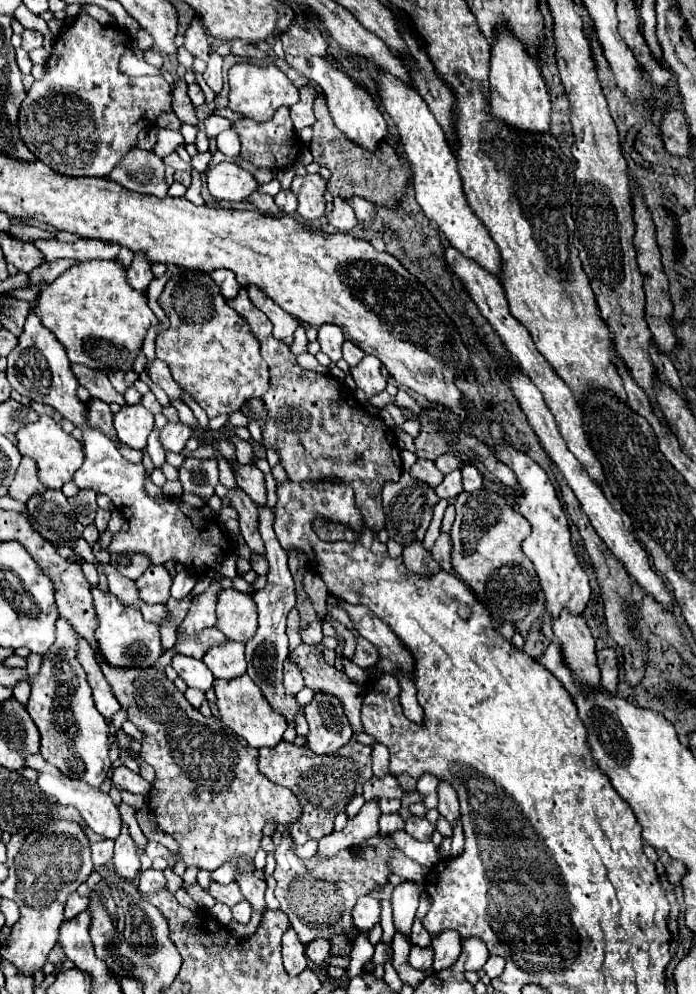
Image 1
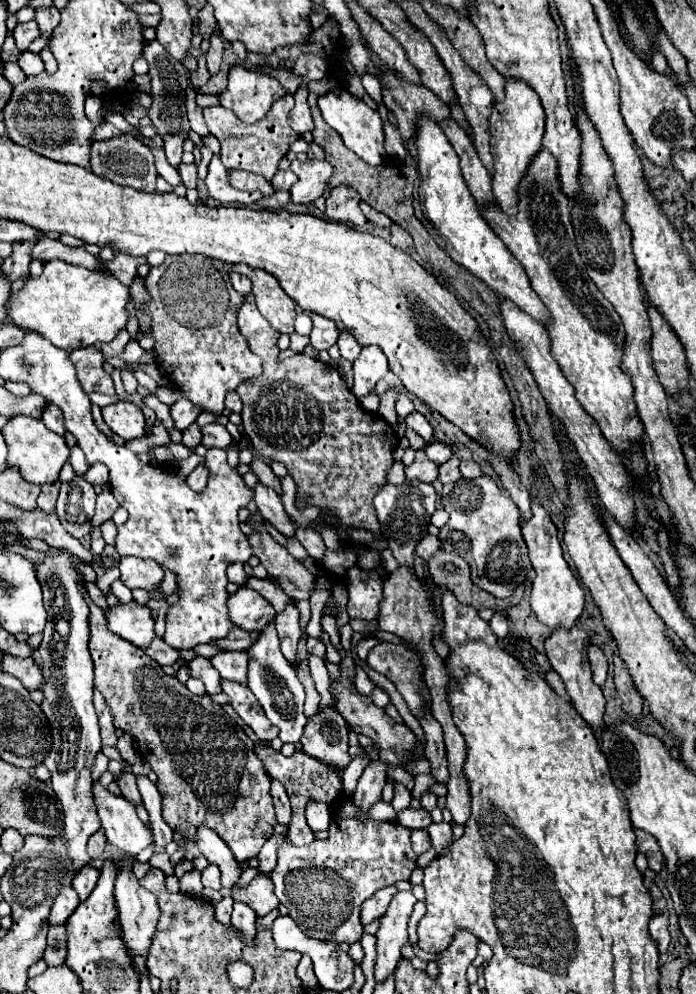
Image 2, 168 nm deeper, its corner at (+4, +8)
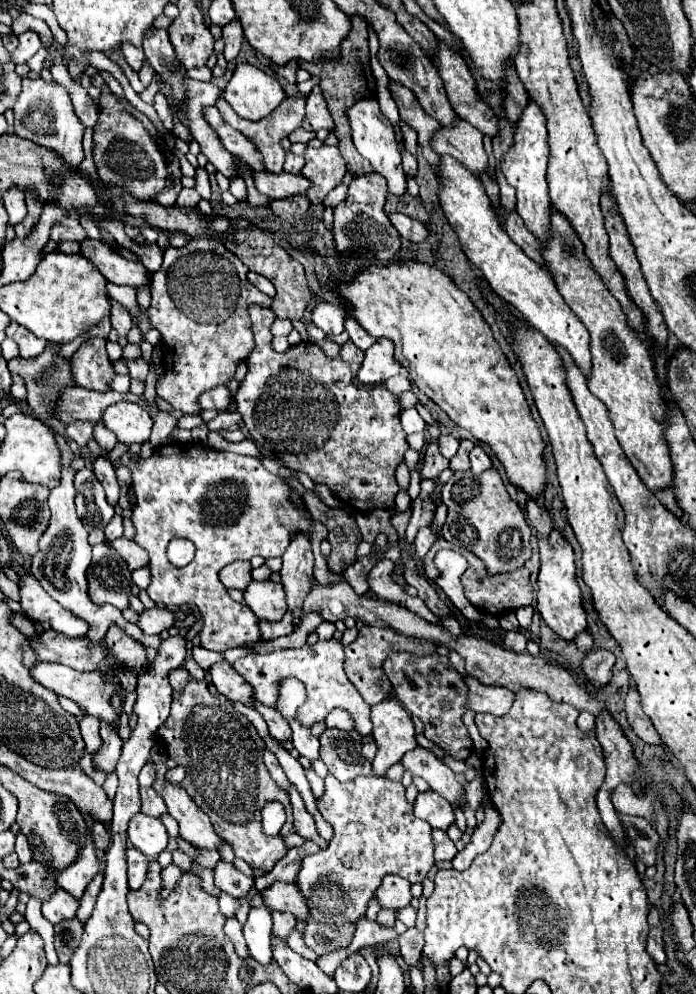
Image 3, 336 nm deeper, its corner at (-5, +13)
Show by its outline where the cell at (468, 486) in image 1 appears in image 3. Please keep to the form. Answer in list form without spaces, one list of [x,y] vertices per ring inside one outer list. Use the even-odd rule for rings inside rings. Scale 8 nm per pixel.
[[[475,446],[469,456],[471,456],[471,470],[473,470],[475,474],[481,474],[481,472],[485,472],[487,468],[491,468],[491,458],[487,456],[487,452],[485,452],[481,446]]]

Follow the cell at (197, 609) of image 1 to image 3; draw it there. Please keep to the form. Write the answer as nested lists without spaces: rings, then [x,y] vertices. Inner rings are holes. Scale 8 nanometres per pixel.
[[[199,442],[187,444],[165,444],[159,446],[153,456],[145,462],[135,462],[127,454],[121,456],[123,464],[127,464],[133,472],[133,490],[135,490],[135,506],[133,506],[133,524],[135,524],[135,542],[149,552],[149,568],[151,568],[151,584],[147,594],[153,602],[165,602],[169,608],[183,604],[197,604],[203,614],[201,626],[201,646],[213,652],[225,652],[229,648],[237,648],[243,644],[253,644],[261,640],[259,620],[249,610],[249,606],[233,602],[227,594],[227,588],[219,580],[219,570],[235,560],[251,560],[253,556],[283,556],[291,538],[295,534],[311,536],[311,514],[305,504],[297,506],[291,498],[291,486],[267,472],[261,460],[251,456],[241,456],[233,452],[219,452],[207,448]],[[173,538],[187,538],[195,544],[195,558],[185,568],[175,568],[169,564],[165,556],[165,548]]]

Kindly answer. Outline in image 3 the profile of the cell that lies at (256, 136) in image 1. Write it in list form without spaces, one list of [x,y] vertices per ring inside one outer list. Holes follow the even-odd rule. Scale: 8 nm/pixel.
[[[219,98],[219,102],[217,102],[217,108],[219,108],[219,112],[221,112],[221,116],[225,118],[227,124],[231,124],[233,128],[237,128],[241,134],[249,136],[249,138],[255,142],[257,150],[259,150],[261,156],[263,156],[265,168],[267,168],[269,172],[281,172],[281,170],[283,170],[285,150],[281,148],[281,138],[287,138],[295,128],[301,126],[301,120],[303,120],[303,116],[305,116],[305,100],[303,100],[303,98],[285,98],[285,100],[277,106],[277,110],[273,110],[273,114],[269,114],[269,116],[265,116],[263,120],[257,120],[257,122],[243,120],[241,116],[233,114],[233,110],[231,110],[229,106],[225,106],[225,102],[223,102],[221,98]]]

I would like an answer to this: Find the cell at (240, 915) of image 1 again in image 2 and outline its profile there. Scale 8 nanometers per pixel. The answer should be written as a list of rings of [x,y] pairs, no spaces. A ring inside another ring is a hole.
[[[234,903],[232,925],[234,925],[236,929],[240,929],[244,937],[248,937],[248,939],[244,939],[248,945],[252,943],[252,937],[254,937],[254,933],[256,933],[254,921],[256,921],[256,913],[252,911],[252,907],[248,907],[246,903]]]

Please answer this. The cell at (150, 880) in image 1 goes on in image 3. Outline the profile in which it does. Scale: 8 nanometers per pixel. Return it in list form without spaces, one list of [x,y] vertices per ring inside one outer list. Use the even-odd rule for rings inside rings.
[[[127,848],[127,852],[125,852],[125,860],[127,860],[129,890],[137,890],[137,888],[145,882],[145,874],[147,874],[149,860],[145,858],[145,854],[141,854],[141,852],[135,850],[135,848]]]

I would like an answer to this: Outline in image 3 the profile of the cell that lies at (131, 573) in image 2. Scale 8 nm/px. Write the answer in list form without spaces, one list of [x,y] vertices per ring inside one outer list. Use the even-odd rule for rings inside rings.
[[[117,538],[117,540],[113,540],[113,542],[107,542],[111,548],[115,548],[123,558],[125,558],[125,562],[129,564],[129,570],[137,570],[137,568],[143,568],[143,566],[147,566],[147,562],[149,562],[149,558],[147,558],[147,554],[145,554],[145,550],[137,544],[137,542],[133,542],[133,540],[127,540],[127,538]]]

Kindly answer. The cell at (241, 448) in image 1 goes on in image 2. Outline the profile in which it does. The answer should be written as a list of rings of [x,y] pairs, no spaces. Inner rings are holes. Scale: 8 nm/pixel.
[[[254,459],[254,461],[250,463],[250,469],[252,469],[252,473],[254,473],[264,485],[268,485],[268,487],[272,487],[274,491],[280,493],[280,479],[272,473],[272,469],[270,469],[264,461]]]

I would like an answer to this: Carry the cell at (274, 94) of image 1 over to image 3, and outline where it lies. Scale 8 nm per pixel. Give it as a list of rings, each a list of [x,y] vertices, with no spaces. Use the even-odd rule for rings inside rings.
[[[237,64],[223,90],[223,100],[245,120],[261,120],[283,100],[279,82],[251,64]]]

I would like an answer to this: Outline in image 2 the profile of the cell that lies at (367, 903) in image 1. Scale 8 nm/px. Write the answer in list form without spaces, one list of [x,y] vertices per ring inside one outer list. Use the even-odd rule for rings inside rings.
[[[384,887],[380,891],[376,891],[376,895],[372,895],[370,899],[366,899],[362,903],[362,923],[368,925],[376,919],[380,919],[384,915],[384,911],[388,909],[392,897],[396,895],[396,887]]]

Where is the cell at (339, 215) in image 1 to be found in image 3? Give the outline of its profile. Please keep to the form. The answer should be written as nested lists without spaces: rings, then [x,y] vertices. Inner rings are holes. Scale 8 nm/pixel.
[[[373,172],[353,178],[353,182],[349,184],[347,198],[333,210],[333,236],[337,252],[357,252],[365,260],[371,260],[373,256],[377,264],[389,264],[395,260],[397,252],[401,250],[401,236],[383,210],[385,194],[387,182],[381,174]]]

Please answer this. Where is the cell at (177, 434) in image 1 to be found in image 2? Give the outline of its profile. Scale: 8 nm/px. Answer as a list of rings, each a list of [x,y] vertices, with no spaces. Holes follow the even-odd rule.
[[[180,399],[180,401],[176,401],[176,403],[170,407],[170,415],[172,415],[172,419],[174,419],[174,425],[176,425],[176,429],[180,429],[180,431],[184,431],[186,427],[190,427],[200,413],[202,413],[202,409],[196,407],[194,403],[190,403],[188,399]]]

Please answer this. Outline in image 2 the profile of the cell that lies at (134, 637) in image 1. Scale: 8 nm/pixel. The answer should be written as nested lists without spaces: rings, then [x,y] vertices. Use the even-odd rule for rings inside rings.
[[[136,601],[108,607],[106,621],[112,633],[120,635],[128,643],[142,647],[142,649],[146,649],[156,637],[152,611],[146,605],[140,605]]]

